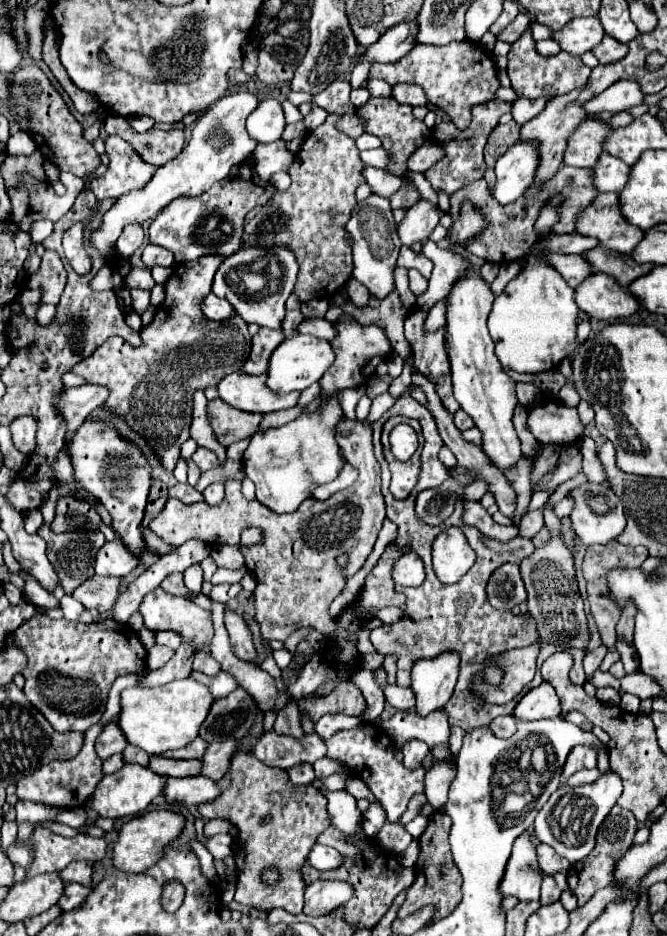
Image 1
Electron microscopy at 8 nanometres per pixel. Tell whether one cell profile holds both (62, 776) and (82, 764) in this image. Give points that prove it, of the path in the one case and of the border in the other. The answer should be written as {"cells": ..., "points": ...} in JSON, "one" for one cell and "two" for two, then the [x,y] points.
{"cells":"one","points":[[68,766]]}

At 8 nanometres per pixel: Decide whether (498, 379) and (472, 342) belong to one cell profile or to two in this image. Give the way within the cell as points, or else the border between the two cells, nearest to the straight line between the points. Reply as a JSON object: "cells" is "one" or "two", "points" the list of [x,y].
{"cells":"one","points":[[481,365]]}

